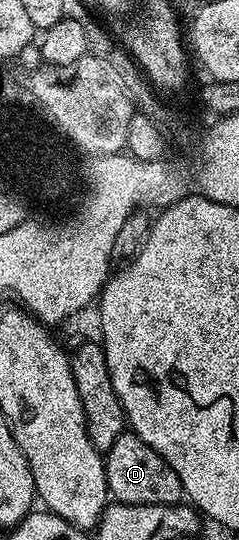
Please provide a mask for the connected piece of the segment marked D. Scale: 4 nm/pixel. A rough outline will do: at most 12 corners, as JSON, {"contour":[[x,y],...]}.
{"contour":[[135,433],[105,450],[118,504],[177,505],[177,471]]}

